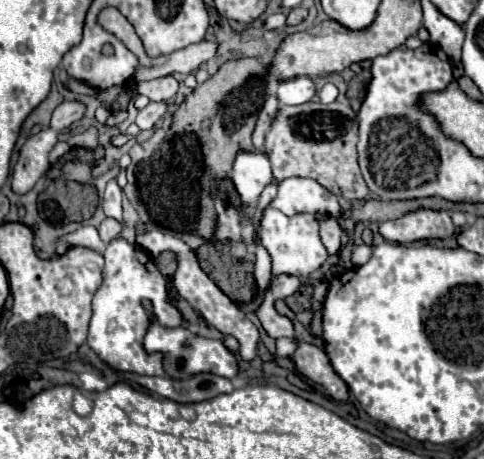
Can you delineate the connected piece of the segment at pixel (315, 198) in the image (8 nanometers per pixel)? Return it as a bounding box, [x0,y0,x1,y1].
[271,177,339,215]

